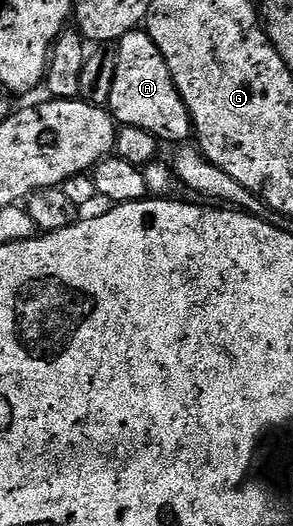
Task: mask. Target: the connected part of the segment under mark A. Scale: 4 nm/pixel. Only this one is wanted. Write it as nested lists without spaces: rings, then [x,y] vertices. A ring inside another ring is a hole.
[[[145,29],[128,32],[117,43],[118,71],[112,84],[108,109],[115,123],[147,130],[155,138],[166,142],[182,142],[191,137],[190,113],[174,83],[165,56],[156,48]]]

